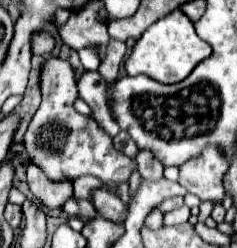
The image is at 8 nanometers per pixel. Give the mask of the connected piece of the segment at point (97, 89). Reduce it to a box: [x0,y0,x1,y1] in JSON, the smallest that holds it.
[78,72,120,136]

